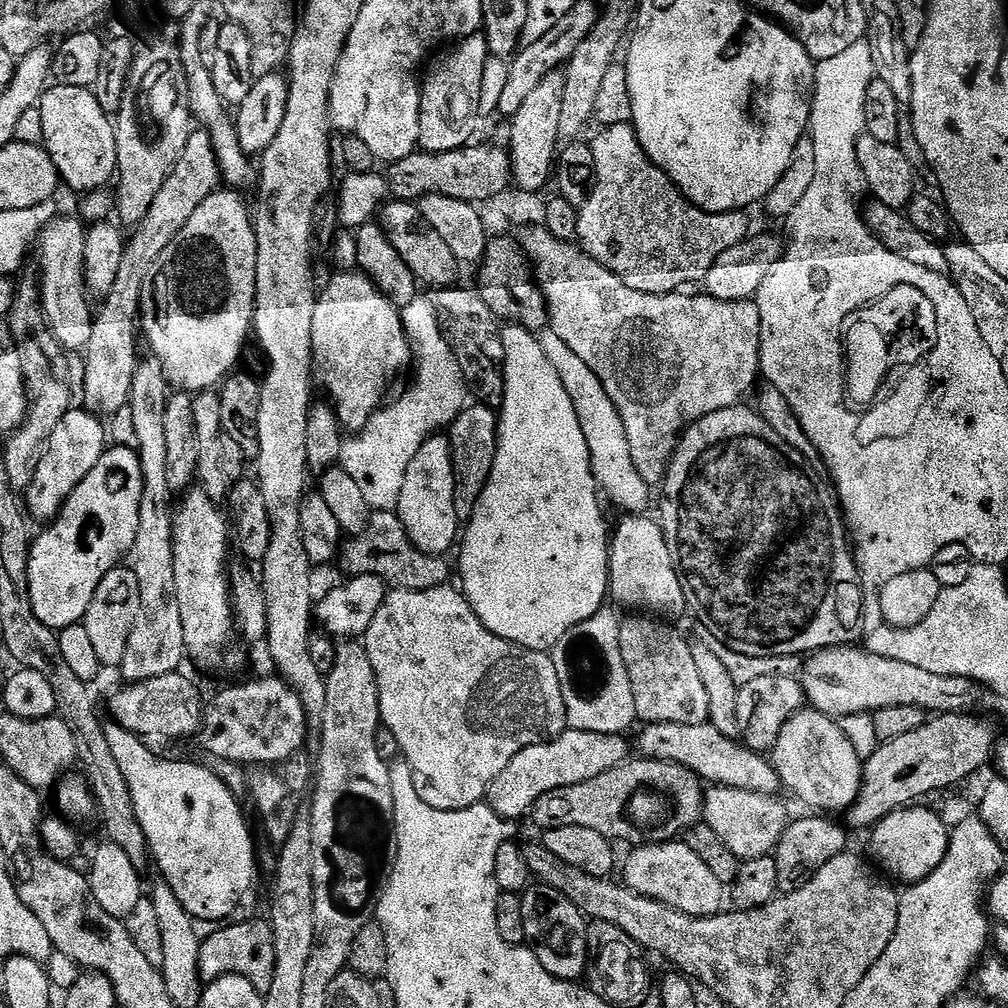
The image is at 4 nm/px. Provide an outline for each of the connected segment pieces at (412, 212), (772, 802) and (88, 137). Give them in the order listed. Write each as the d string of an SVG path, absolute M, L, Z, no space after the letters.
M406 200L385 203L379 213L378 223L390 238L390 246L394 246L398 254L402 254L402 262L410 266L410 270L421 285L429 284L432 290L439 290L451 288L457 283L458 262L454 258L454 250L450 250L450 246L446 246L446 238L442 238L442 234L438 234L438 230L434 230L430 222L426 222L426 218L422 218L415 203Z
M712 786L704 793L704 814L702 820L703 823L710 826L710 830L714 830L714 834L718 834L718 838L722 838L722 842L726 842L726 850L730 850L741 862L762 858L763 856L772 856L776 851L778 842L782 838L782 834L787 830L790 823L788 808L780 799L779 795L767 796L766 794L758 794L750 790Z
M54 84L41 96L38 107L42 114L43 147L51 154L61 181L79 194L105 189L116 176L117 138L115 125L99 106L95 91Z

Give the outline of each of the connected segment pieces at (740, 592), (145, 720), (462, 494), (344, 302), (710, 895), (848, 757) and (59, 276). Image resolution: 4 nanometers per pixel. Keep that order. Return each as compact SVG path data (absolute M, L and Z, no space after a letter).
M737 406L735 408L727 408L726 410L718 410L714 414L706 414L706 418L696 420L688 425L685 433L680 438L679 444L676 445L676 453L672 455L672 461L668 463L668 474L664 478L662 491L668 501L660 508L659 523L664 530L664 537L668 539L668 545L672 551L672 557L676 563L676 567L680 573L680 581L684 587L684 598L689 609L696 611L696 616L705 624L707 631L719 642L724 642L726 646L732 650L736 650L740 654L772 656L772 655L801 655L817 653L821 649L839 648L841 645L855 645L860 636L860 619L864 616L864 592L860 589L860 580L862 581L862 573L858 567L858 561L854 555L853 549L850 547L850 533L845 525L842 509L838 503L837 497L834 495L833 489L830 487L829 481L816 473L817 469L810 463L805 456L798 454L798 450L794 450L794 446L786 446L786 442L782 442L782 438L778 438L778 434L774 434L774 430L770 430L770 426L761 418L755 407Z
M177 670L125 685L110 700L111 719L141 738L159 735L168 740L180 740L183 736L195 737L202 727L205 701L200 700L195 682L182 673Z
M476 402L465 406L458 418L447 429L448 444L452 448L452 465L454 466L454 514L458 514L461 522L466 522L474 514L474 506L478 506L478 498L482 498L482 490L490 478L490 470L494 466L496 453L496 429L498 412L495 408Z
M344 270L339 273L328 285L323 285L322 291L316 297L316 305L314 306L314 324L310 326L310 338L312 339L312 367L314 369L315 379L322 387L328 391L327 399L330 401L331 407L335 408L336 416L340 420L341 429L350 430L349 433L355 434L363 430L363 428L371 422L373 414L381 407L384 395L388 392L388 387L392 384L392 379L403 370L409 367L410 361L413 359L412 345L408 343L408 335L404 329L404 323L400 317L400 309L396 307L394 302L390 302L390 298L386 298L376 288L376 283L369 276L361 274L356 270Z
M686 842L641 844L633 847L628 861L623 861L623 883L646 898L654 898L687 916L715 916L725 907L726 888L718 882L714 870L690 850Z
M801 710L796 712L790 718L790 722L786 722L786 726L782 726L782 734L778 734L778 742L776 743L776 747L773 748L770 753L770 759L772 765L776 768L776 773L780 776L781 785L783 785L785 789L789 788L789 790L792 791L802 803L809 804L809 806L812 807L809 809L819 810L824 814L836 814L832 812L843 813L858 798L860 784L864 781L864 766L862 758L854 750L854 746L850 746L850 738L846 738L846 734L840 729L839 723L837 723L835 719L832 719L829 716L824 716L822 713L815 710Z
M61 215L52 220L41 232L39 291L42 297L44 317L53 338L62 349L79 353L90 342L94 319L94 308L88 305L90 293L84 283L84 251L86 250L86 228L79 219Z

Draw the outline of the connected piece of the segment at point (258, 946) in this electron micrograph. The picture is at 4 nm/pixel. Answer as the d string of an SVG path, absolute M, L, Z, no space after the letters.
M249 918L246 922L225 923L218 934L200 941L198 970L201 981L217 980L223 976L241 976L246 978L261 994L270 990L274 978L274 934L267 919Z

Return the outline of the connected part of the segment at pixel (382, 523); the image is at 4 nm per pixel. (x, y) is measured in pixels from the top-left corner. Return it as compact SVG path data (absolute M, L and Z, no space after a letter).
M372 512L368 517L368 527L363 532L353 535L343 541L338 557L338 565L349 577L361 576L362 574L374 574L384 580L385 585L392 590L430 590L442 588L449 583L448 564L444 556L427 556L419 552L410 542L406 530L402 526L399 515L396 512Z

